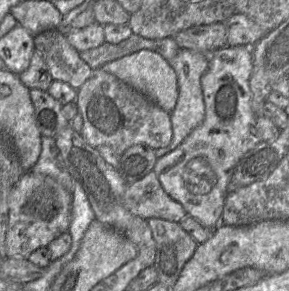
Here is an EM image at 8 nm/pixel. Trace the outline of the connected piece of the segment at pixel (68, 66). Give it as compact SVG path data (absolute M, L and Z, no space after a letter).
M56 29L34 36L34 47L41 53L54 81L65 82L78 90L93 72L66 36Z

